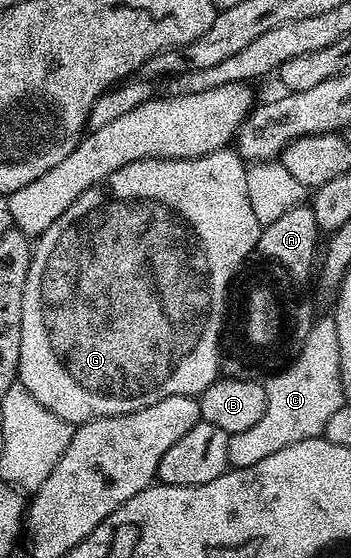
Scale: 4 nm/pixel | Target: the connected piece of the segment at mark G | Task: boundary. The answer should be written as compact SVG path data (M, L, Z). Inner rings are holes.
M233 147L217 149L214 153L209 153L205 157L148 157L147 159L139 159L135 163L127 163L123 167L119 167L119 171L115 171L98 185L93 185L87 191L83 191L83 195L79 195L79 199L75 199L75 203L71 203L71 207L67 207L67 211L63 211L63 215L59 215L59 219L55 219L55 223L51 223L51 227L47 227L47 231L39 234L31 249L27 283L23 291L23 319L21 320L21 346L19 347L17 376L21 386L36 401L43 403L43 407L47 407L47 411L59 415L59 419L70 423L94 421L100 417L122 417L124 413L139 411L143 407L151 407L155 403L159 403L159 399L167 399L167 395L179 395L180 393L188 397L199 395L211 382L218 380L219 353L214 351L213 345L216 342L222 342L223 337L217 328L220 327L225 313L227 314L227 304L221 298L221 288L227 285L229 274L239 272L243 266L241 264L248 259L249 252L252 254L256 250L257 240L263 228L255 219L255 211L251 211L251 203L247 200L246 168L246 162L242 161L241 157L237 154L236 148Z

